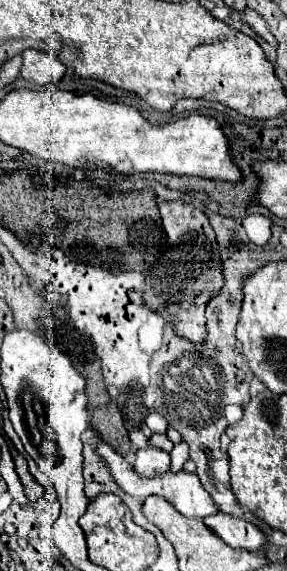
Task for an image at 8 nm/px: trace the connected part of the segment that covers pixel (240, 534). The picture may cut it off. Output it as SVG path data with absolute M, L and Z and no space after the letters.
M218 513L204 519L204 523L234 549L246 549L246 551L256 553L258 549L266 545L266 533L258 525L246 519Z

